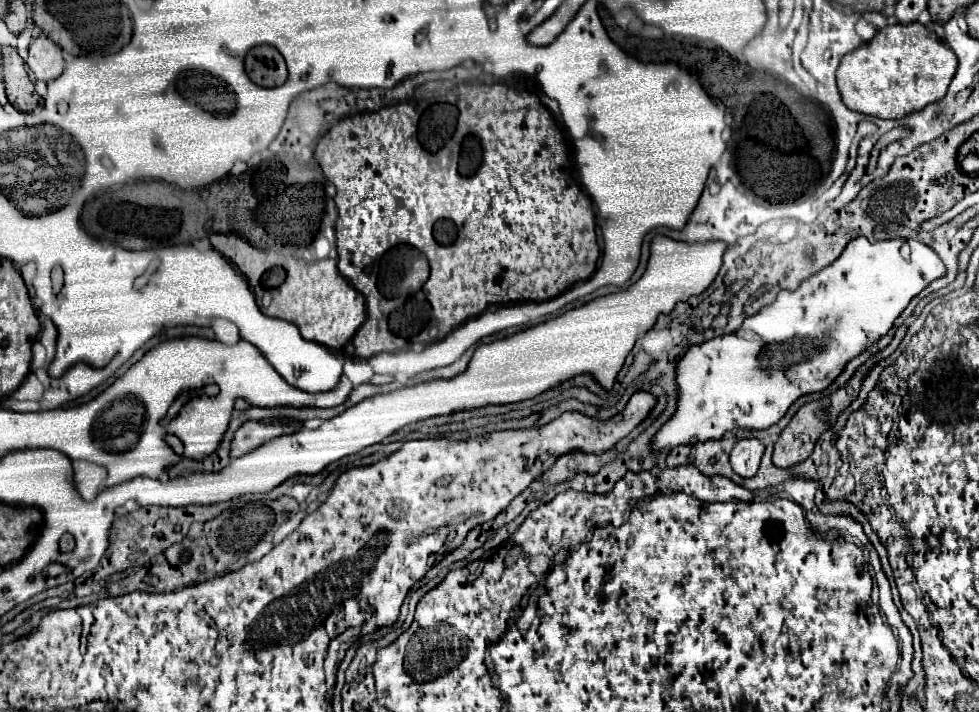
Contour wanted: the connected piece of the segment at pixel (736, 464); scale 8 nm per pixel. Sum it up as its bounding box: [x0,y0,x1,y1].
[730,438,764,478]

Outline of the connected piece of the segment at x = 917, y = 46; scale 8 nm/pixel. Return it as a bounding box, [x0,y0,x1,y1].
[836,22,956,118]

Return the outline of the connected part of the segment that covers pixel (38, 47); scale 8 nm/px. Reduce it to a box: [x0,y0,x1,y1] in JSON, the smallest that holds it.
[26,34,64,82]

